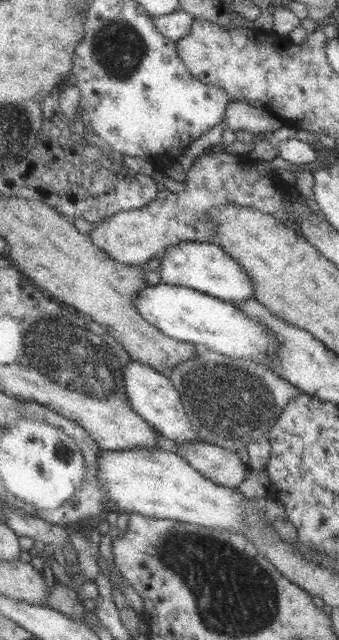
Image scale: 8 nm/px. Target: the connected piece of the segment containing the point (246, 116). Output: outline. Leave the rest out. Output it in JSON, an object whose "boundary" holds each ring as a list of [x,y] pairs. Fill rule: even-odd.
{"boundary":[[[231,102],[225,117],[222,120],[227,126],[227,130],[237,132],[244,130],[258,135],[264,132],[275,132],[283,127],[283,121],[268,114],[267,109],[257,109],[251,107],[248,102]]]}

